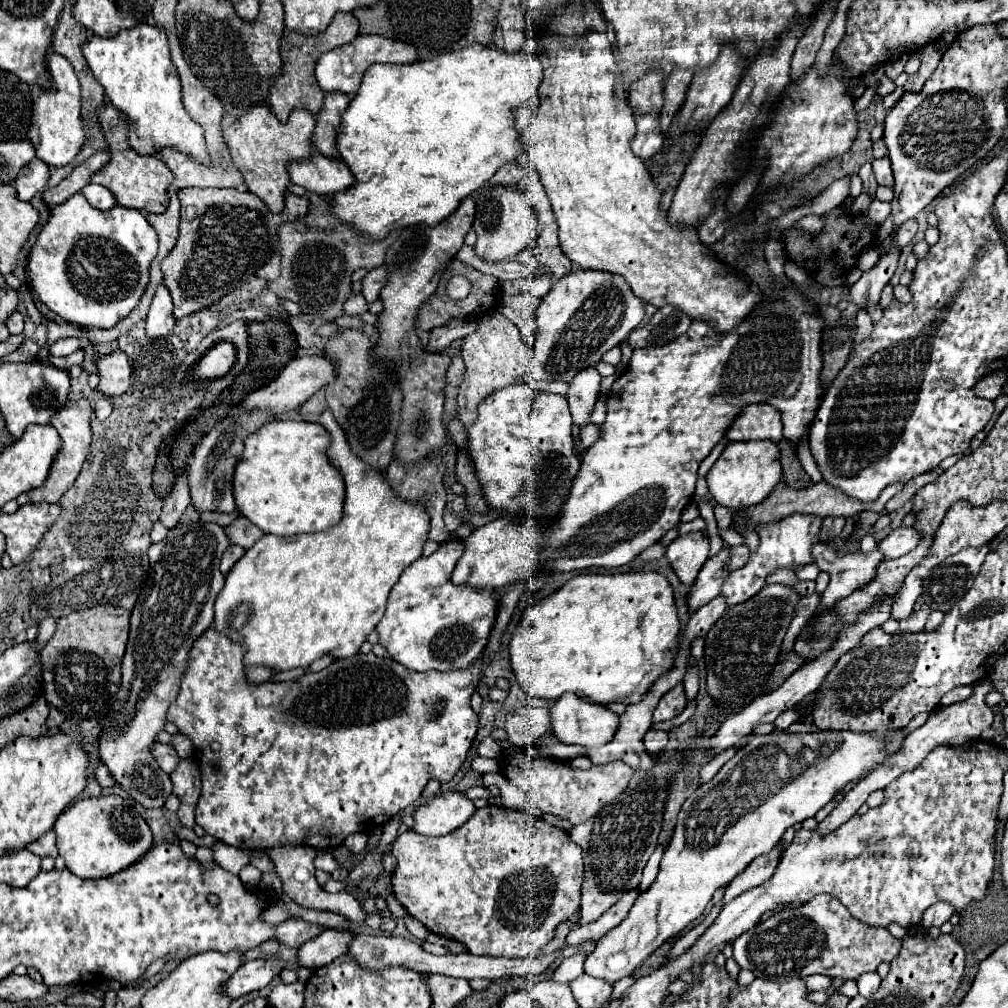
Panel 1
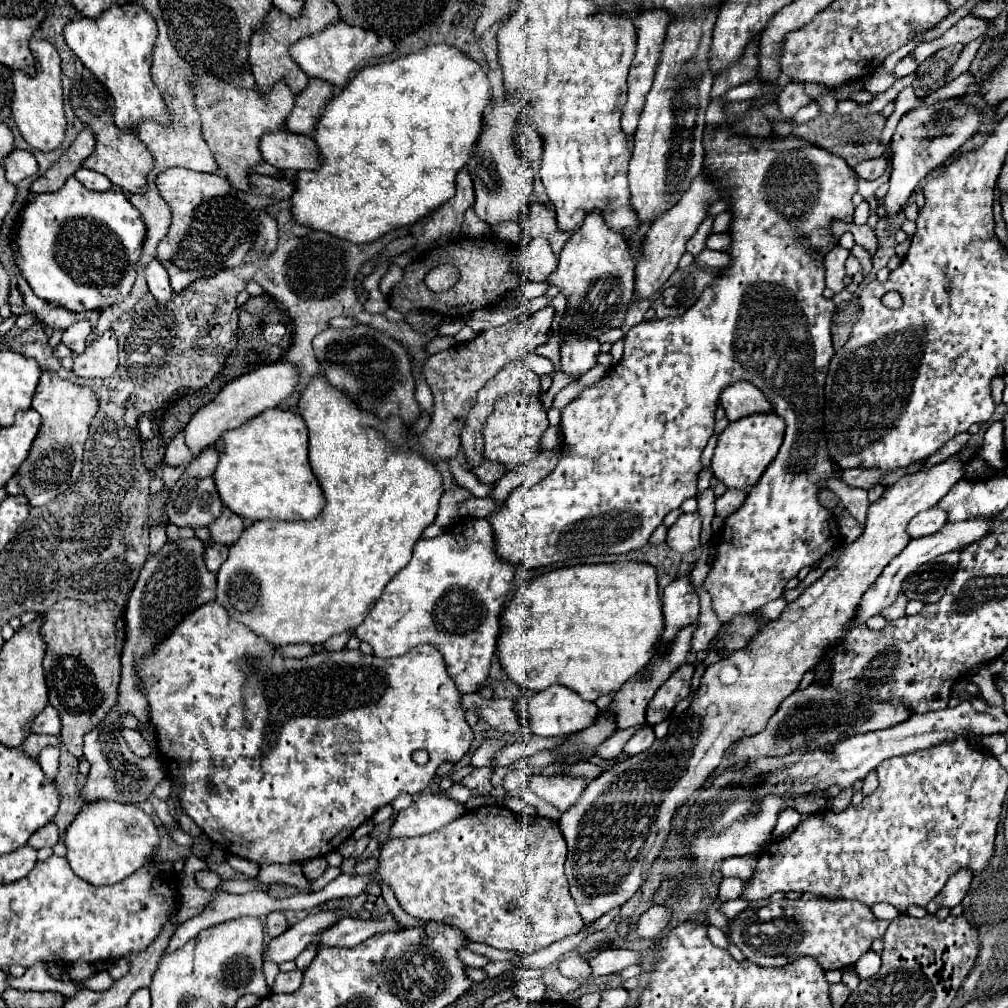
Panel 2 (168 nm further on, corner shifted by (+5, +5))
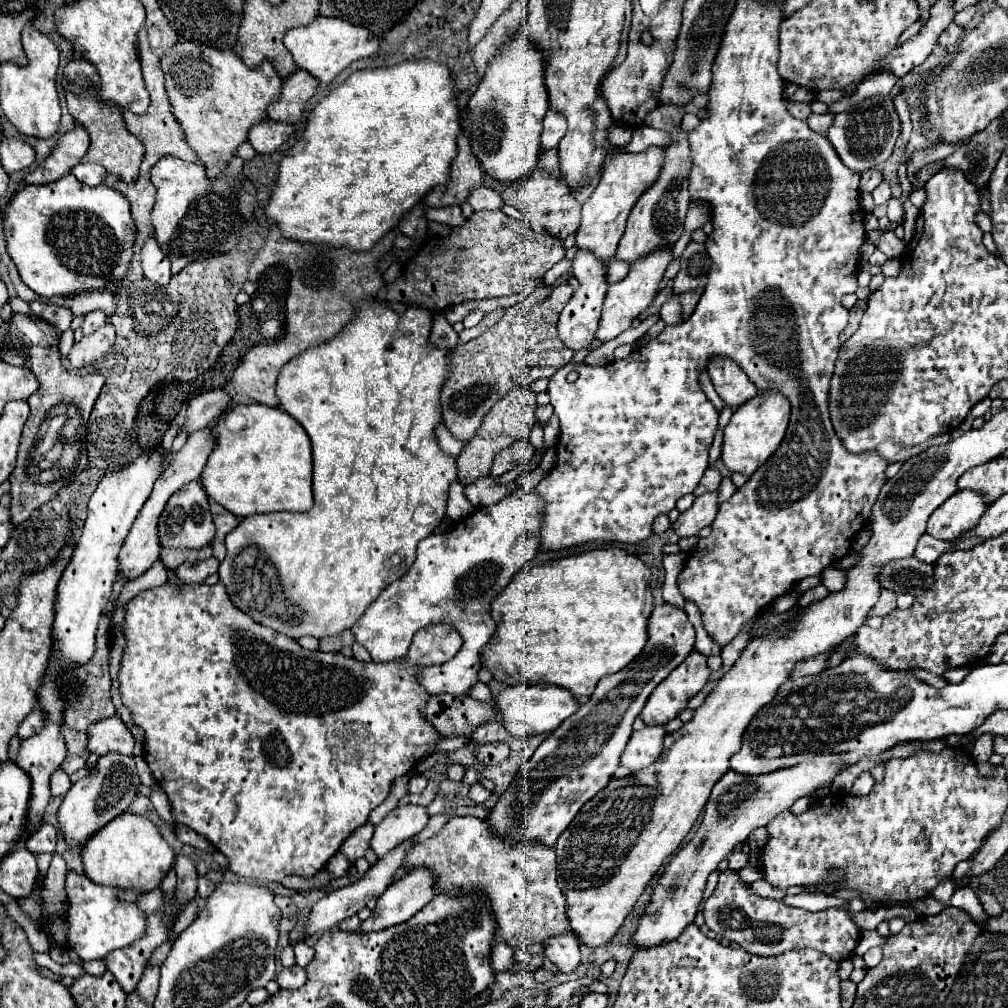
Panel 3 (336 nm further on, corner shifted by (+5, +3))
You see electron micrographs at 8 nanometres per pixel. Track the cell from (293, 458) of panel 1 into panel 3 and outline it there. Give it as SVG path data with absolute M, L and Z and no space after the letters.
M256 402L238 404L220 416L212 434L216 444L200 482L214 502L240 518L256 512L306 512L312 506L310 438L290 414Z

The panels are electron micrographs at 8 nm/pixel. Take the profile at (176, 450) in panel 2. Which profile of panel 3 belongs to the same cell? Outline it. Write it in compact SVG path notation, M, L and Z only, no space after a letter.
M208 390L190 400L188 406L188 416L184 420L184 430L186 432L196 432L208 426L208 422L216 420L218 414L232 404L232 394L226 390Z

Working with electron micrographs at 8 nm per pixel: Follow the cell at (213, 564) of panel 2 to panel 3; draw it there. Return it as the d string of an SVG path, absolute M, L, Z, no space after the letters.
M208 558L204 562L194 562L194 564L186 562L186 564L180 564L174 570L174 576L182 584L200 584L206 576L214 574L216 570L218 570L218 560L216 558Z

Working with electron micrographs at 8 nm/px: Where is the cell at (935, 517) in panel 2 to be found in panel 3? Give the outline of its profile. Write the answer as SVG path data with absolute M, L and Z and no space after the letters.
M958 490L948 498L948 502L944 502L944 506L940 506L940 510L934 510L926 534L940 540L956 540L976 526L986 508L988 502L978 492Z

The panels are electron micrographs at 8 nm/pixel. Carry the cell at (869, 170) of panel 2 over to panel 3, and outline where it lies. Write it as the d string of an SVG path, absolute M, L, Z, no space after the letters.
M868 170L860 178L860 190L862 192L872 192L880 182L882 182L882 172L880 170Z

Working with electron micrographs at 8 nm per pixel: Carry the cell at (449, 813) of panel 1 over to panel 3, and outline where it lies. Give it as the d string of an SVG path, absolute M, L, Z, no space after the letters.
M400 804L374 828L370 848L382 858L386 852L396 848L402 840L416 836L428 824L428 814L424 806Z

